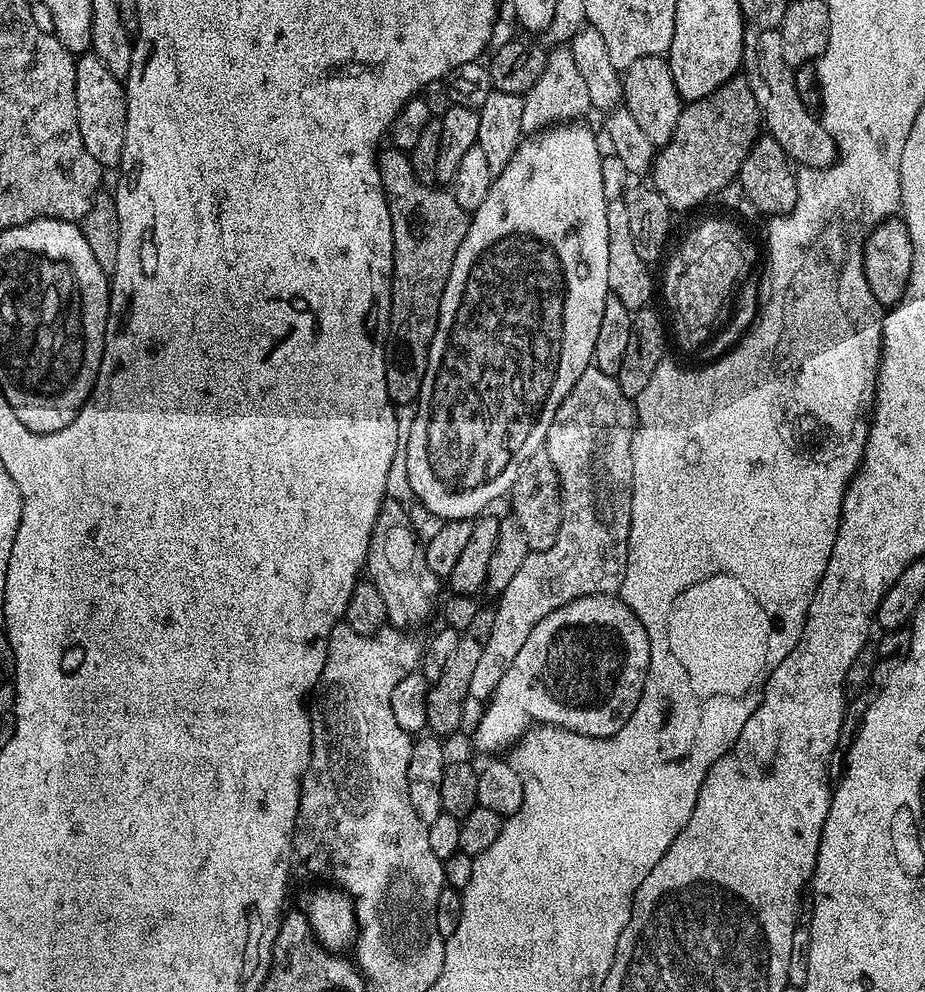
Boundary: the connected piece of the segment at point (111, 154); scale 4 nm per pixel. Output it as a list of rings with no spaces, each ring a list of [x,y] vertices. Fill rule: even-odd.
[[[89,50],[76,56],[74,70],[74,98],[78,106],[78,130],[82,130],[82,144],[105,169],[115,169],[122,158],[122,142],[126,130],[126,106],[121,77],[106,70],[106,62]]]

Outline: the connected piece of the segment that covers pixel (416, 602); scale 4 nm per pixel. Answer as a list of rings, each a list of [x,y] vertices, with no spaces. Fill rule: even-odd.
[[[392,498],[385,499],[374,522],[368,547],[366,576],[374,586],[378,586],[378,594],[382,594],[382,602],[386,602],[388,624],[393,628],[416,630],[435,608],[437,611],[441,599],[441,577],[436,576],[427,565],[425,545],[416,537],[407,510]]]

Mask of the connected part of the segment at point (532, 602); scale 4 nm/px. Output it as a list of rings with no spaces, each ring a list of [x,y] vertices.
[[[589,366],[582,378],[574,382],[562,406],[558,406],[554,422],[550,422],[550,430],[544,439],[543,451],[547,452],[550,462],[554,462],[554,470],[558,470],[560,479],[562,522],[558,526],[558,539],[554,546],[550,546],[550,550],[529,551],[526,562],[522,562],[518,569],[518,574],[510,578],[510,586],[506,586],[506,590],[499,593],[497,600],[500,601],[494,604],[493,628],[488,641],[485,642],[485,649],[482,650],[482,658],[471,677],[469,697],[472,700],[484,702],[491,697],[498,682],[502,682],[506,670],[510,670],[514,658],[518,658],[518,650],[522,650],[530,630],[534,630],[534,626],[538,626],[538,622],[542,622],[546,614],[583,596],[611,596],[619,593],[622,578],[626,574],[632,521],[632,443],[635,433],[635,403],[626,394],[622,394],[615,376],[607,376],[602,374],[602,370]]]

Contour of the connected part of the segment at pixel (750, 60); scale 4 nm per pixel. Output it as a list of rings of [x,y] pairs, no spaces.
[[[752,26],[745,31],[742,75],[754,94],[754,102],[758,102],[767,135],[773,136],[778,146],[782,146],[789,161],[805,168],[828,168],[835,164],[838,155],[836,139],[805,106],[796,84],[796,72],[786,62],[782,38],[777,29]]]

